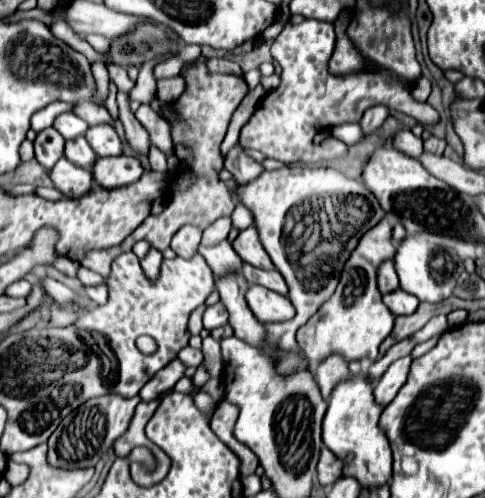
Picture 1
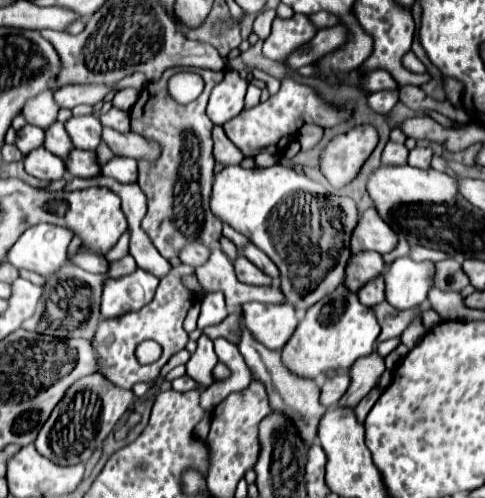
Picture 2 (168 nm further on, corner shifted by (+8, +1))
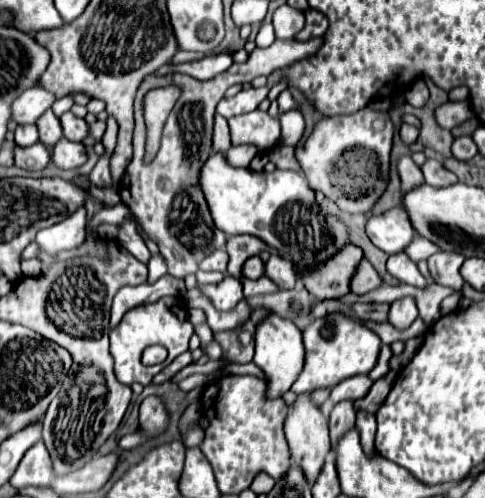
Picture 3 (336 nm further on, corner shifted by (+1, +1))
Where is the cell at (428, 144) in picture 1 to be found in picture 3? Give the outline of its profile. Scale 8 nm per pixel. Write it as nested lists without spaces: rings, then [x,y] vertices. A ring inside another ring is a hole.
[[[427,160],[423,164],[423,174],[425,174],[425,180],[427,184],[435,186],[435,188],[441,188],[441,186],[447,186],[447,184],[455,184],[457,182],[457,176],[453,172],[449,172],[441,162],[437,160]]]

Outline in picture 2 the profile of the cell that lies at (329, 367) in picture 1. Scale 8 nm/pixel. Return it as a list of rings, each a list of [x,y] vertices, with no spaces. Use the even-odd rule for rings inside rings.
[[[334,374],[334,376],[328,376],[326,382],[322,384],[322,392],[320,392],[320,402],[330,408],[334,406],[348,390],[350,386],[350,376],[348,374]]]

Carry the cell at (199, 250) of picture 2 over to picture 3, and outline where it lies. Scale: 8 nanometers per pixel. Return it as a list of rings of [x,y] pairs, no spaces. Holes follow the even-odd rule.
[[[217,250],[217,252],[213,252],[211,256],[207,256],[207,258],[205,258],[205,260],[199,264],[199,268],[201,268],[201,270],[205,270],[205,272],[209,272],[209,270],[225,272],[225,270],[227,270],[227,262],[229,262],[227,252]]]

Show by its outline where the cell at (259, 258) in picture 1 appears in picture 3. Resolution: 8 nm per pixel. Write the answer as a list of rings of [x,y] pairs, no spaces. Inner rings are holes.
[[[271,256],[265,264],[265,276],[269,276],[279,288],[293,288],[297,284],[293,264],[285,258]]]

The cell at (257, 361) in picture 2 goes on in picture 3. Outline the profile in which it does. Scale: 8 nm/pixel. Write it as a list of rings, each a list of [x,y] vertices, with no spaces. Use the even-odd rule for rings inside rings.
[[[309,394],[299,396],[297,402],[289,408],[289,416],[285,420],[285,438],[287,438],[287,444],[289,444],[291,460],[295,460],[295,464],[299,464],[299,468],[303,468],[303,476],[307,476],[307,480],[315,482],[321,468],[323,468],[323,464],[325,464],[325,458],[331,450],[331,442],[329,442],[327,418],[311,402]]]

